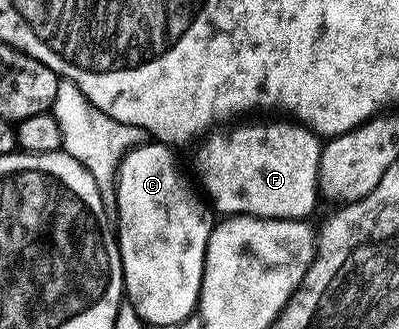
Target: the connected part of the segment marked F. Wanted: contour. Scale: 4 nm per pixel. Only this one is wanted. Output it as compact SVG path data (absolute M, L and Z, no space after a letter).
M250 125L229 137L214 137L196 157L196 173L208 192L207 200L216 204L220 215L247 215L259 219L291 221L304 219L318 202L318 167L322 141L307 127L292 125Z

